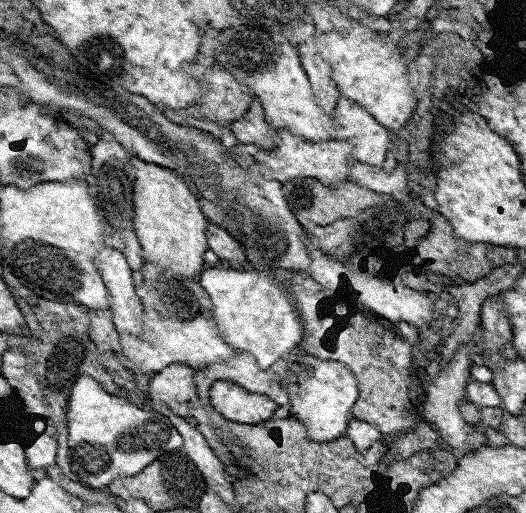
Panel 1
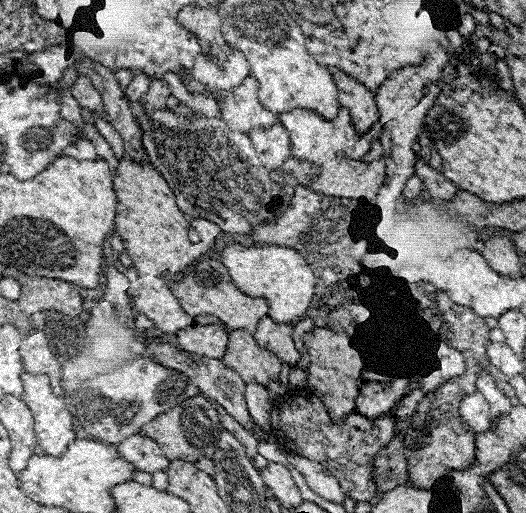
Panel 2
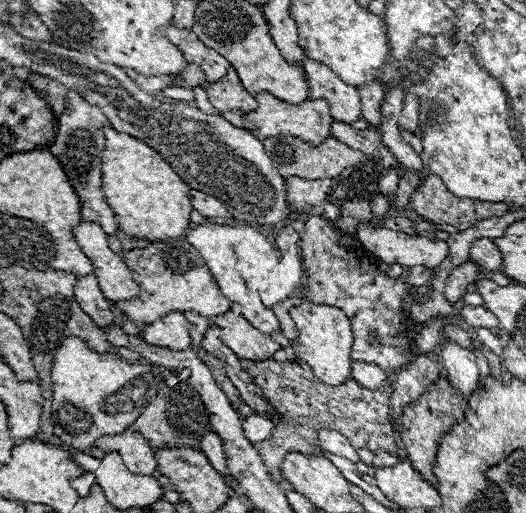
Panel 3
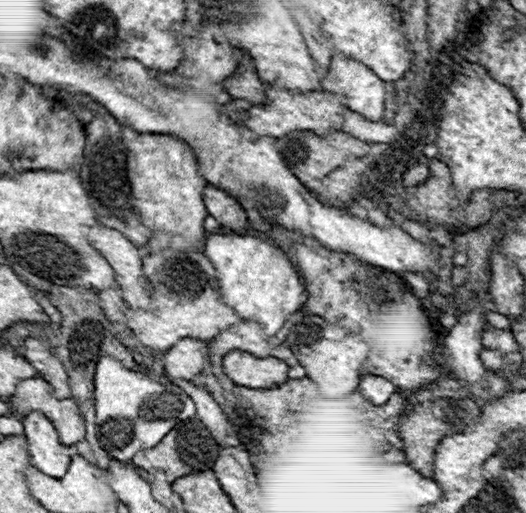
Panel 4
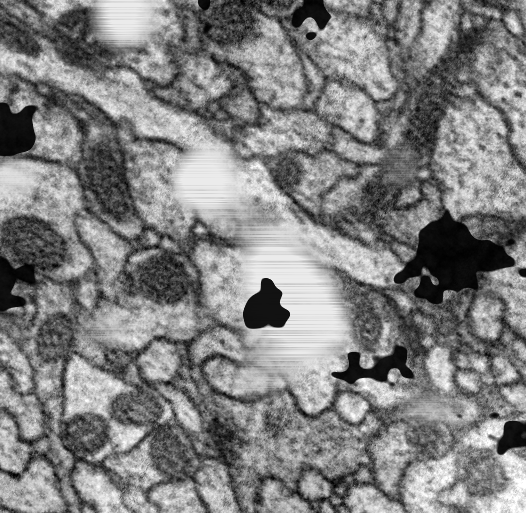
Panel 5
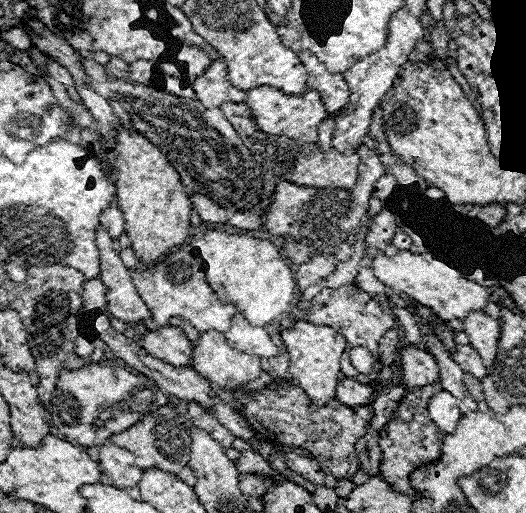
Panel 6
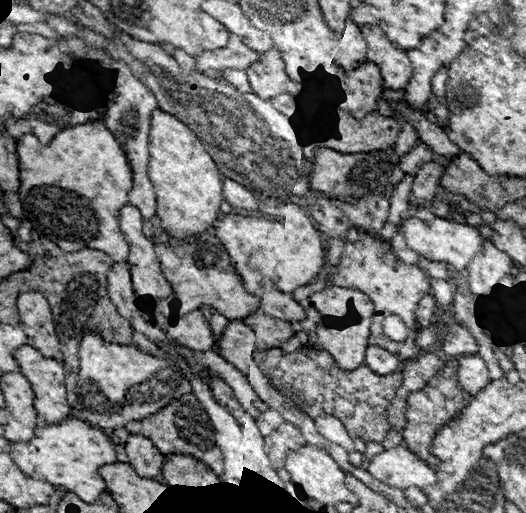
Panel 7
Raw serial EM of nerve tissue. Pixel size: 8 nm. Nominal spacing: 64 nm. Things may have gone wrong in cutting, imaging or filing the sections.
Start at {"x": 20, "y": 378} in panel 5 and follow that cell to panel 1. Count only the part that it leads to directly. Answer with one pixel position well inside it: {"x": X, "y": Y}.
{"x": 15, "y": 368}

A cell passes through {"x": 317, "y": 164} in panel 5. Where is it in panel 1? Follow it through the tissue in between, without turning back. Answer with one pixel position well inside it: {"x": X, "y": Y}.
{"x": 315, "y": 205}

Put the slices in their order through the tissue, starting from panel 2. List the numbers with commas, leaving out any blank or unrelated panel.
2, 6, 7, 3, 1, 4, 5

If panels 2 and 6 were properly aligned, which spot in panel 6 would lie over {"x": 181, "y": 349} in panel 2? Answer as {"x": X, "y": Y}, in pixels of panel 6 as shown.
{"x": 149, "y": 352}

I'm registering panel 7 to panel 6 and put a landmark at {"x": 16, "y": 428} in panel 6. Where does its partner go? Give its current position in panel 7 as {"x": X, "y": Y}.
{"x": 41, "y": 408}

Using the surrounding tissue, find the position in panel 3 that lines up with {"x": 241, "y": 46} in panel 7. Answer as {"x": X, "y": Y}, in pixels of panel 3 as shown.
{"x": 199, "y": 65}

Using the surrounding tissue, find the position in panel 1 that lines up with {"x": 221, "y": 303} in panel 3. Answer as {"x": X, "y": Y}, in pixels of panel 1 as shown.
{"x": 230, "y": 351}

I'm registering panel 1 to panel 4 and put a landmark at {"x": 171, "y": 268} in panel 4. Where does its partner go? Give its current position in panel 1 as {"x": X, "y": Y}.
{"x": 163, "y": 293}

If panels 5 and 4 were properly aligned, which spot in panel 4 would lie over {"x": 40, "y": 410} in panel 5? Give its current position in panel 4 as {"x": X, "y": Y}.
{"x": 76, "y": 414}

